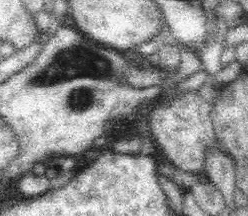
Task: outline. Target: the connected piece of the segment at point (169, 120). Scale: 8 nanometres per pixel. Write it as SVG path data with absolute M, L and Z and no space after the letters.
M187 90L178 98L170 98L169 106L153 108L149 112L149 128L154 141L170 162L181 171L193 175L205 173L205 153L215 144L215 133L210 117L211 106L198 95L197 91Z

